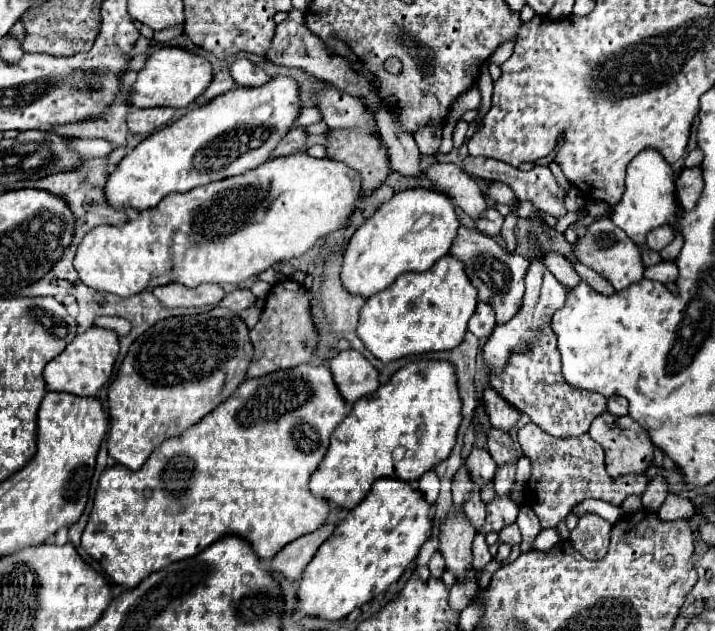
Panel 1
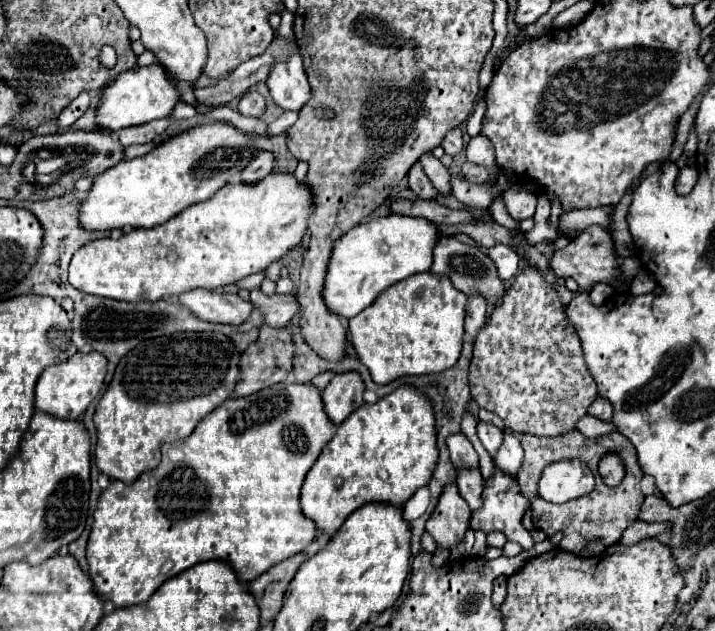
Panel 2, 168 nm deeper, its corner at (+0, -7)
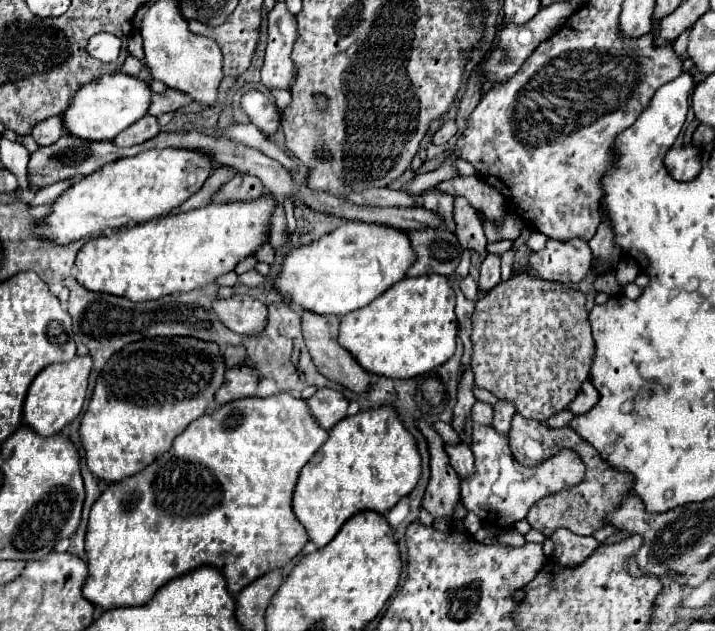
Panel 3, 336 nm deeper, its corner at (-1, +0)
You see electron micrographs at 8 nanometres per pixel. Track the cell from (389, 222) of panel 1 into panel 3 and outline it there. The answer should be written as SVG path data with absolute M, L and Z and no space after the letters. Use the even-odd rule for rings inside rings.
M345 222L317 242L295 248L287 254L275 286L289 296L289 302L315 314L343 316L367 306L389 286L403 280L409 266L417 260L405 232L385 224Z

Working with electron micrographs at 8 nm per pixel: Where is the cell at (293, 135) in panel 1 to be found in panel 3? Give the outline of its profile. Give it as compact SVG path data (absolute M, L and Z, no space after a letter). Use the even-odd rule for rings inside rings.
M237 174L233 180L221 186L213 202L231 202L231 200L249 200L263 194L263 184L257 176L251 174Z

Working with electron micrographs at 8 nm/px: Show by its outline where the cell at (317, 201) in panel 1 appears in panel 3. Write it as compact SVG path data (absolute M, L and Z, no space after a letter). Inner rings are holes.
M261 194L245 202L211 202L197 210L159 216L125 232L91 238L77 252L75 278L87 290L125 296L133 302L203 288L269 242L275 210L277 200Z

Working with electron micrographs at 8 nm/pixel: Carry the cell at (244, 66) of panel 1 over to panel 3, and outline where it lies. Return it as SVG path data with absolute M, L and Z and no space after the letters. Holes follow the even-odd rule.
M247 90L241 94L241 110L249 116L249 120L265 134L271 134L277 130L279 124L279 112L275 104L269 102L269 98L259 90Z

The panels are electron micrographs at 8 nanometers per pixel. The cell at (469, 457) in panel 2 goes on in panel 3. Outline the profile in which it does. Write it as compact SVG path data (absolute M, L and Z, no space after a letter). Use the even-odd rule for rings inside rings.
M437 422L435 430L441 434L441 438L445 440L445 444L447 444L447 446L455 446L455 444L459 444L459 442L461 442L461 436L453 430L453 426L451 426L451 424Z

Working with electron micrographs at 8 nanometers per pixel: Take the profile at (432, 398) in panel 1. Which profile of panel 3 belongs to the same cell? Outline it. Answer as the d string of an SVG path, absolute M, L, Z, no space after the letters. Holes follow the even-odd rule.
M383 404L379 408L371 408L369 412L361 410L353 416L343 418L329 430L327 442L317 450L317 454L303 466L299 474L299 482L293 494L293 510L297 520L307 528L309 540L319 548L329 544L339 528L361 510L389 512L401 496L409 494L421 478L421 456L417 450L417 440L399 420L397 408L393 404Z

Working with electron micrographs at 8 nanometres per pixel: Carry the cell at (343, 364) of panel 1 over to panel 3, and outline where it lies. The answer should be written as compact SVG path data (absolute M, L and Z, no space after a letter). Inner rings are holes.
M319 388L307 402L311 414L321 422L325 430L331 430L333 424L343 420L349 408L349 400L343 396L343 392L333 388Z

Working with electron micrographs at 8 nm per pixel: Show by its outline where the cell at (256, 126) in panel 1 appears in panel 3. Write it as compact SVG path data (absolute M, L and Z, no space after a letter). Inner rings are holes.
M197 148L147 150L131 158L121 158L109 166L101 166L65 190L37 234L57 244L69 244L79 238L97 236L109 228L125 226L129 220L141 224L165 216L195 194L205 184L211 170L213 156Z

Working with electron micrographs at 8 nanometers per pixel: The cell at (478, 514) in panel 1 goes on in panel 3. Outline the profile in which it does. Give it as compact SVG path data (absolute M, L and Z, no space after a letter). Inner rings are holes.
M461 444L461 446L445 446L447 448L447 454L449 454L449 460L451 460L451 466L455 468L455 472L461 476L461 478L469 478L475 474L475 458L473 458L473 452L467 444Z

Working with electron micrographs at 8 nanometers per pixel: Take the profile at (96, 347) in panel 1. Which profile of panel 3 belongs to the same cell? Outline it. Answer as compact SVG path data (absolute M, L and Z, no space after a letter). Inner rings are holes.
M87 354L87 356L75 356L71 362L49 364L45 370L41 370L31 382L31 388L27 392L27 400L23 406L23 424L37 430L37 434L41 436L51 436L55 432L61 432L83 408L91 366L93 360Z

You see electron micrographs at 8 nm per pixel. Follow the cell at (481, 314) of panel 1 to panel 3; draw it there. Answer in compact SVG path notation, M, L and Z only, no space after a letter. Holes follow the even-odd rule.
M467 276L467 278L461 282L461 292L463 292L465 298L471 300L471 302L477 302L477 300L479 300L479 294L481 294L477 282L475 282L471 276Z

